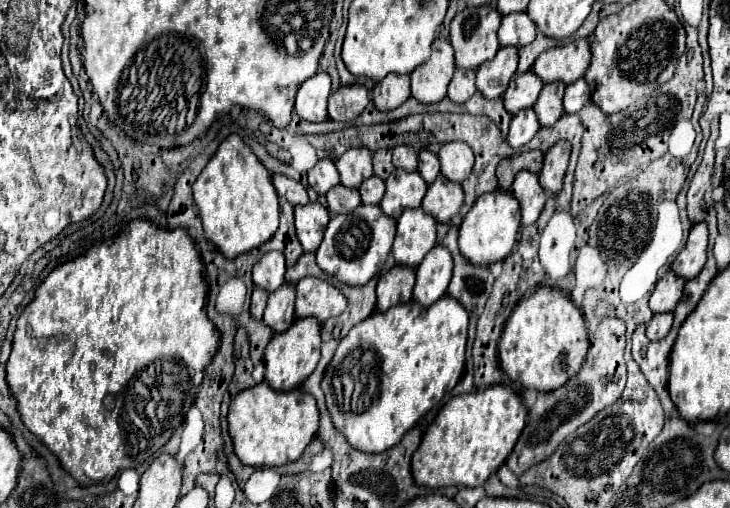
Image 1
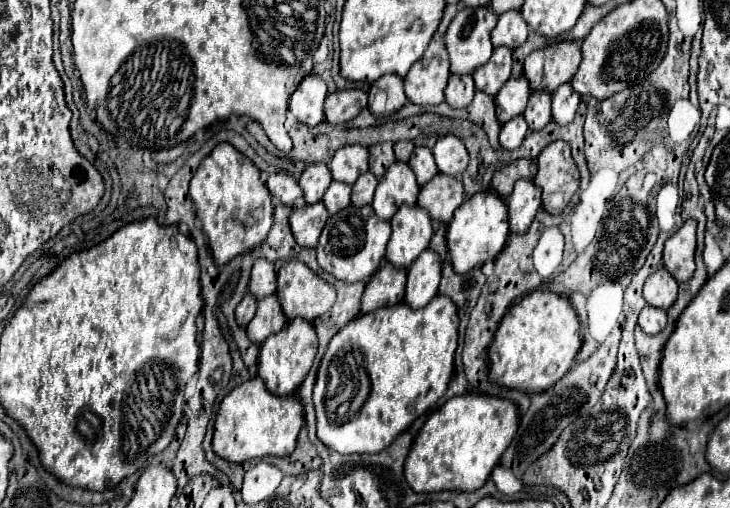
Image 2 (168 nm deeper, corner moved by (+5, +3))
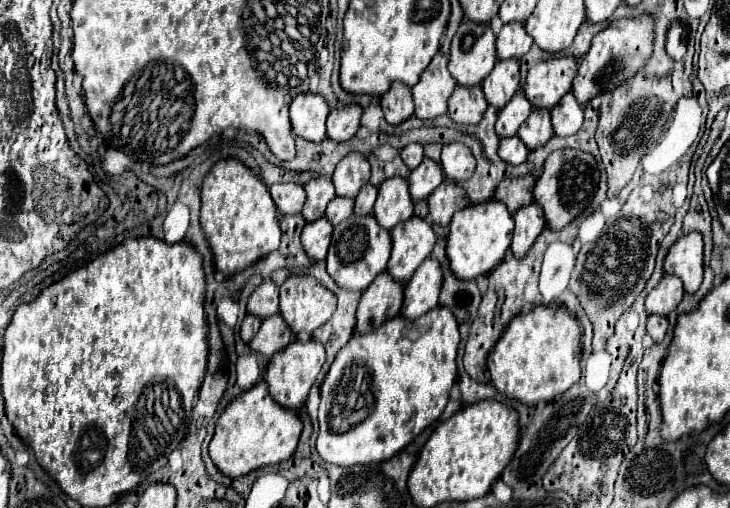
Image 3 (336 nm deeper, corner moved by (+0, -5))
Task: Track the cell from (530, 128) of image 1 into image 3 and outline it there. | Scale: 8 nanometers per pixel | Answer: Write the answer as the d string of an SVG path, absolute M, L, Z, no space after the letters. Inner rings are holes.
M512 136L512 138L502 138L500 140L498 154L500 154L502 162L506 162L510 166L518 166L518 164L522 164L526 160L528 148L524 146L524 142L518 136Z

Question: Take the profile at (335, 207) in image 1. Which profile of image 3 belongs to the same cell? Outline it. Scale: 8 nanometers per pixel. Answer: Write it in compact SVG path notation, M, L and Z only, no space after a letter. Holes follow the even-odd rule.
M336 196L326 208L326 218L332 224L340 224L340 222L344 222L344 220L348 220L352 216L352 208L354 208L354 200L352 198Z

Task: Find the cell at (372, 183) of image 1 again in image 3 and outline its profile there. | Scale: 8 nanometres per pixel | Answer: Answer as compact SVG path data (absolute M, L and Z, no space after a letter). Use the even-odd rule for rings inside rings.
M366 184L366 186L360 190L360 194L356 196L356 200L354 200L354 214L358 214L358 216L368 216L368 214L372 214L376 196L378 196L378 188L376 188L374 184Z

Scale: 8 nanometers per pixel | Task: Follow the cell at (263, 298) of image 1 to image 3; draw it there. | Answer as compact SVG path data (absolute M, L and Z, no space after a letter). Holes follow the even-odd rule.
M248 314L246 318L244 318L244 322L242 322L242 328L240 328L240 338L248 344L250 340L252 340L252 336L258 332L258 328L260 328L260 318L256 318L256 316L252 316L252 314Z

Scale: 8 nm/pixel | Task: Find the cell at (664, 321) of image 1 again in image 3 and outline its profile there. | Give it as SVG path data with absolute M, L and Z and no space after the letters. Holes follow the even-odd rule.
M650 316L648 318L646 332L654 342L662 342L662 338L666 334L666 328L668 328L668 318L666 316Z

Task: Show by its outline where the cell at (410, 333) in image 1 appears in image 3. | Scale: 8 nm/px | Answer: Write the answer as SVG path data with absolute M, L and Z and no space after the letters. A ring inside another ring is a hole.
M436 306L418 320L396 316L368 334L354 334L348 346L336 354L322 384L318 412L320 432L316 438L316 450L320 458L328 464L344 468L356 464L378 464L408 446L420 432L440 418L448 404L450 388L456 382L458 342L458 322L444 306Z

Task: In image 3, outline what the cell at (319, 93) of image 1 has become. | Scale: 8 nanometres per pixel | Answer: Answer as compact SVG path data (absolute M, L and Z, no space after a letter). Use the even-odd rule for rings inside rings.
M300 94L290 102L292 132L310 142L322 142L326 138L326 116L330 108L320 94Z

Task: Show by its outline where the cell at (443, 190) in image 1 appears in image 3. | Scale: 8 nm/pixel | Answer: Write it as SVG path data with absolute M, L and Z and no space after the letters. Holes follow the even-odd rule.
M444 180L428 198L428 206L430 206L430 218L432 222L440 224L440 226L448 226L452 216L462 210L464 206L468 206L466 194L464 190L460 190L460 186L454 186L452 182Z

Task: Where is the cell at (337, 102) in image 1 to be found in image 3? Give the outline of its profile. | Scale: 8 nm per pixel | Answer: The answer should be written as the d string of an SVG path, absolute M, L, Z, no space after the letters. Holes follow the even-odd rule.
M356 104L338 106L336 110L332 110L328 114L328 122L326 122L328 138L332 138L334 142L350 140L356 134L356 130L360 128L360 116L362 116L362 108Z

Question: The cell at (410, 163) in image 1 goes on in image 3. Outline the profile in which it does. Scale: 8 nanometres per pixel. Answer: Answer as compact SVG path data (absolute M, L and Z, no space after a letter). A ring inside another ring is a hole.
M408 144L402 148L402 160L410 170L414 170L422 162L422 158L424 158L424 152L420 144Z

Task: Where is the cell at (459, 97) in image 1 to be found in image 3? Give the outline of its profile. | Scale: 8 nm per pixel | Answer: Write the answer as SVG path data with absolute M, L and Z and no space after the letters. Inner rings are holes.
M456 86L448 102L448 116L456 124L476 124L480 122L480 118L484 118L486 108L488 102L480 86L472 86L472 88Z

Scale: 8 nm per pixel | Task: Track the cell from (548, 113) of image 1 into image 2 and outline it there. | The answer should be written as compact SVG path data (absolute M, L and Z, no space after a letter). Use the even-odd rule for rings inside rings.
M535 90L523 112L531 130L541 130L551 122L551 94L547 90Z

